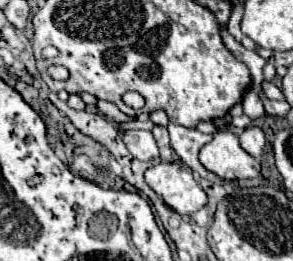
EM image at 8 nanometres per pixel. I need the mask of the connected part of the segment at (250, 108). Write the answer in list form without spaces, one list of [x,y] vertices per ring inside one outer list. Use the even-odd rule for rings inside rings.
[[[249,91],[245,97],[243,97],[243,111],[251,117],[251,119],[257,119],[261,117],[265,111],[263,111],[263,101],[259,99],[257,91]]]

